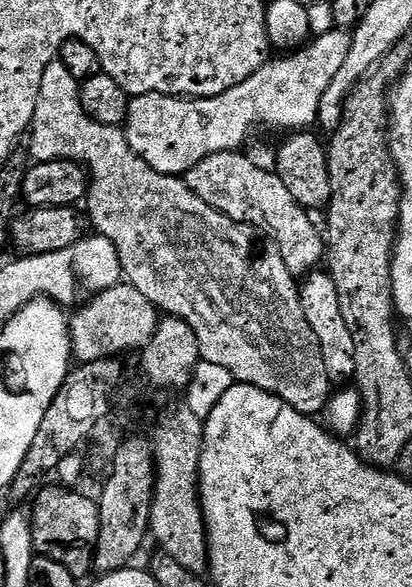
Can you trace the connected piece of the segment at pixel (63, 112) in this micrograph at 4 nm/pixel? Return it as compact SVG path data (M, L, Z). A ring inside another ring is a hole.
M59 61L47 65L47 73L43 73L43 85L39 85L35 117L33 118L33 126L28 139L28 154L36 162L46 163L56 159L69 159L72 163L80 163L88 171L89 193L87 204L89 203L89 211L87 210L87 219L92 230L98 235L107 237L107 241L111 241L115 245L117 255L121 259L121 270L124 278L132 287L139 289L139 293L143 293L143 297L147 297L147 301L151 301L151 305L155 305L166 316L182 319L187 325L191 325L191 329L195 333L195 341L199 341L199 353L202 360L229 370L236 382L255 385L259 389L287 401L287 405L291 405L304 415L317 417L320 416L320 411L322 414L328 408L331 398L331 384L327 377L327 369L323 365L323 349L319 349L319 340L316 339L315 332L311 330L311 325L307 325L307 317L303 317L303 305L301 304L298 280L287 269L276 242L272 238L266 237L257 228L235 221L231 217L219 213L211 205L207 205L185 184L184 178L176 175L164 175L155 169L151 169L151 165L147 165L147 161L143 161L143 157L139 157L133 152L121 127L103 125L87 114L81 104L81 83L75 77L71 77L71 73L67 73L67 69Z

